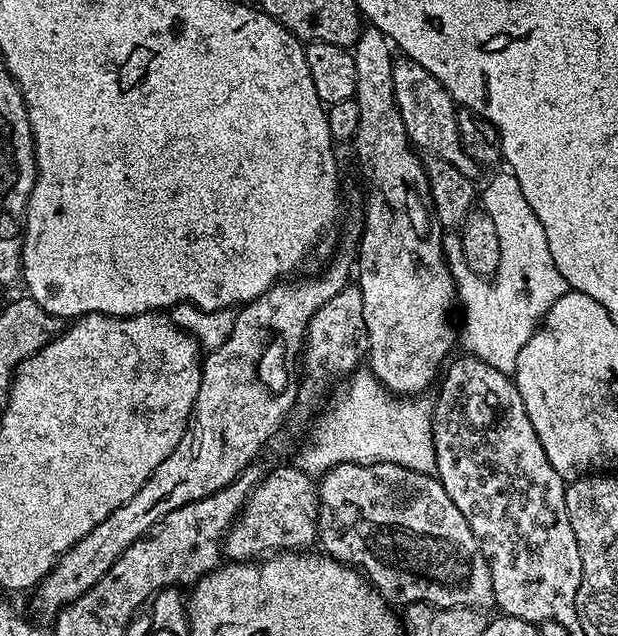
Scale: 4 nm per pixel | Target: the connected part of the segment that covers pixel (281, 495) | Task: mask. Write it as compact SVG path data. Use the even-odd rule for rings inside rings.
M293 465L278 467L267 475L263 474L260 482L246 498L238 518L224 536L224 555L230 561L254 561L267 553L294 553L299 549L309 548L306 546L315 542L317 534L318 492L315 480Z

